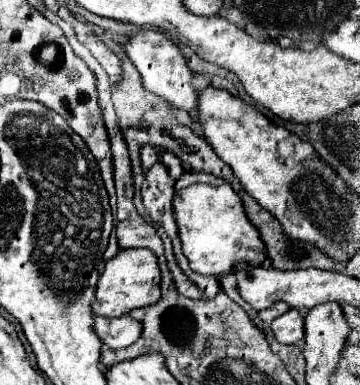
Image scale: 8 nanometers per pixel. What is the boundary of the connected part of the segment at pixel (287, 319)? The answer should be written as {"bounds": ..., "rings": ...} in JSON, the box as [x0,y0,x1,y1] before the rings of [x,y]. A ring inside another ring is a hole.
{"bounds":[270,308,304,344],"rings":[[[290,308],[286,314],[278,316],[272,324],[270,324],[274,336],[278,342],[282,344],[298,344],[304,340],[304,316]]]}

